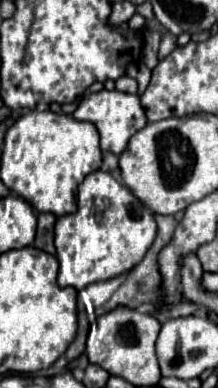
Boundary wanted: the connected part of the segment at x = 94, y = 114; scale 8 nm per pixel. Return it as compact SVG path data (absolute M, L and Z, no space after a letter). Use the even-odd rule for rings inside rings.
M101 90L97 94L91 94L91 96L83 98L79 108L75 110L73 118L95 124L99 134L101 134L101 150L113 152L115 156L119 156L127 148L131 136L135 132L139 132L141 128L145 128L145 124L147 124L145 110L139 102L139 96L137 94L135 96L133 94L123 94L123 92L117 92L117 90L111 90L111 92Z

